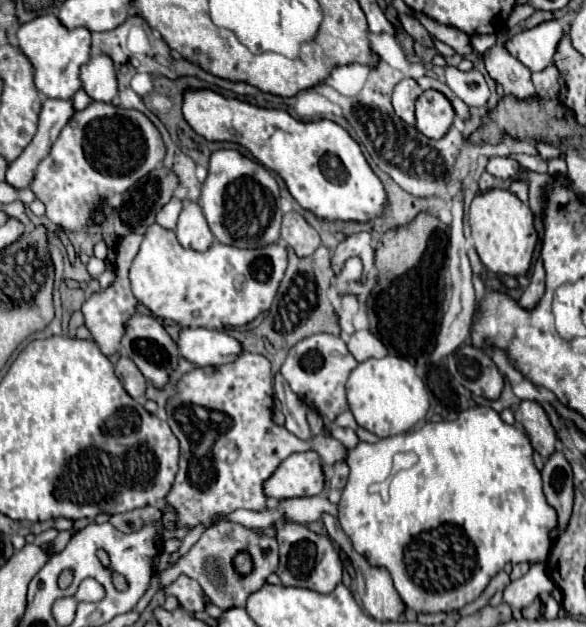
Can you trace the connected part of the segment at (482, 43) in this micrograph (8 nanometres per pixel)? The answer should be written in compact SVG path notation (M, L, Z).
M487 34L487 36L473 36L471 38L471 44L473 44L473 52L483 60L485 52L489 52L495 44L497 44L497 36L495 34Z

